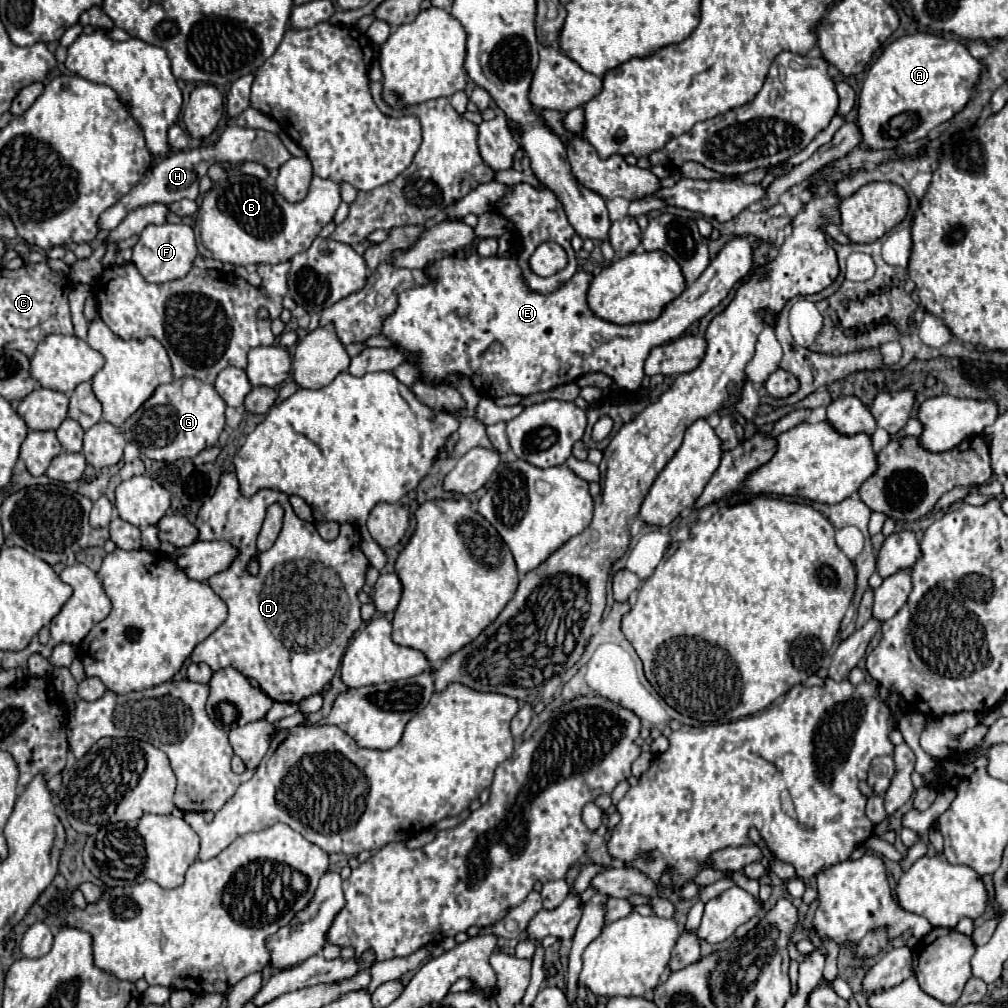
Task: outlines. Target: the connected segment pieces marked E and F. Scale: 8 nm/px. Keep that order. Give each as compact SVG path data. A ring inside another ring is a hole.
M737 237L727 243L721 253L709 263L709 267L701 273L701 277L687 285L677 299L667 303L661 315L655 321L631 323L631 325L615 325L595 317L587 307L587 289L593 279L591 273L577 271L571 281L567 281L559 291L541 295L529 293L523 283L521 269L517 267L515 257L481 257L477 253L457 259L455 255L443 257L427 267L429 283L421 287L413 287L403 291L397 297L397 311L385 317L381 327L381 335L391 339L391 343L401 349L415 353L413 367L419 369L419 381L425 385L445 383L449 375L467 377L479 395L487 395L491 399L505 395L531 395L539 391L549 391L557 385L571 383L585 373L601 371L615 379L615 383L625 391L639 391L643 379L643 363L649 351L657 345L669 343L683 335L683 331L699 321L705 313L717 307L729 293L729 289L751 271L753 263L753 245L747 237Z
M163 223L163 225L149 225L145 227L145 231L141 231L139 241L133 247L131 261L145 281L167 283L185 277L193 267L195 257L197 257L197 245L193 229L183 223Z

